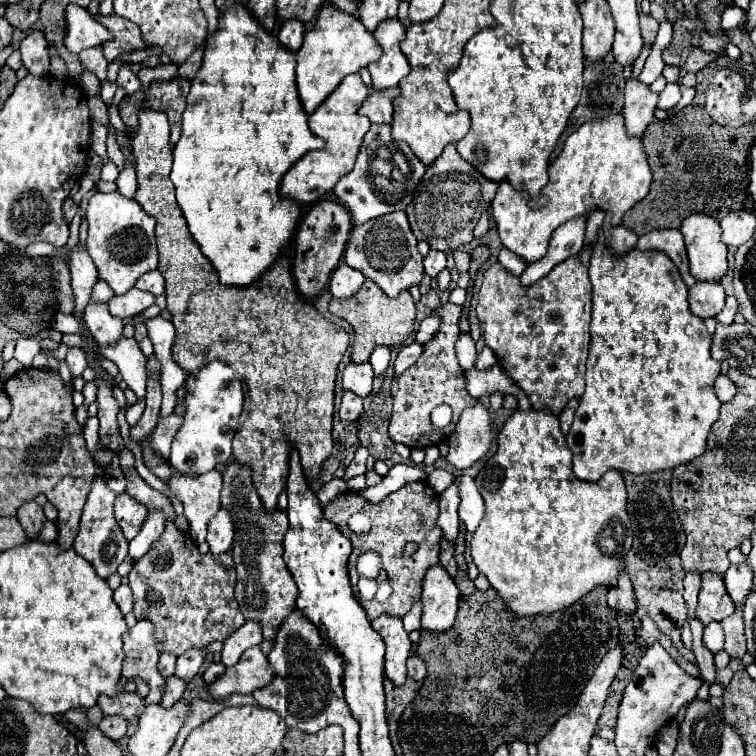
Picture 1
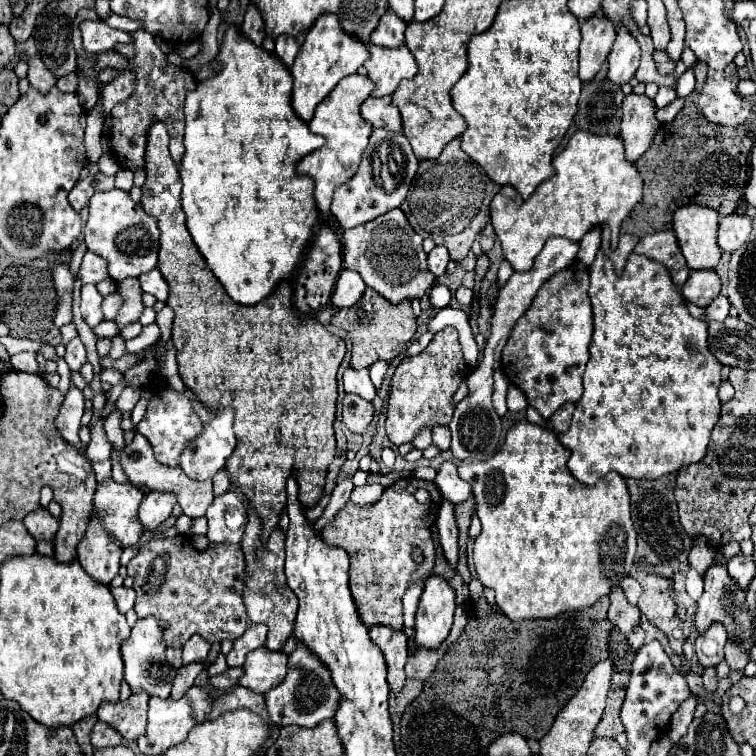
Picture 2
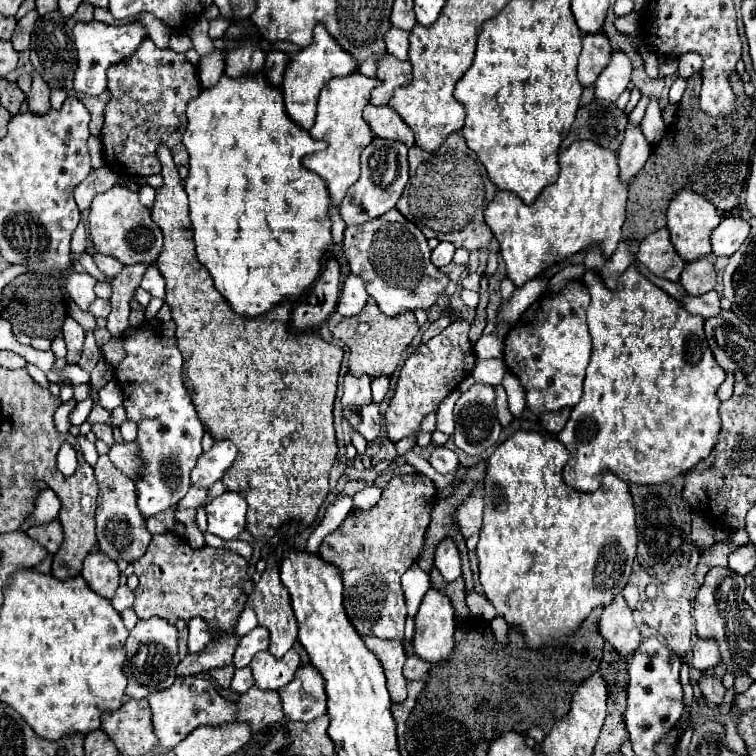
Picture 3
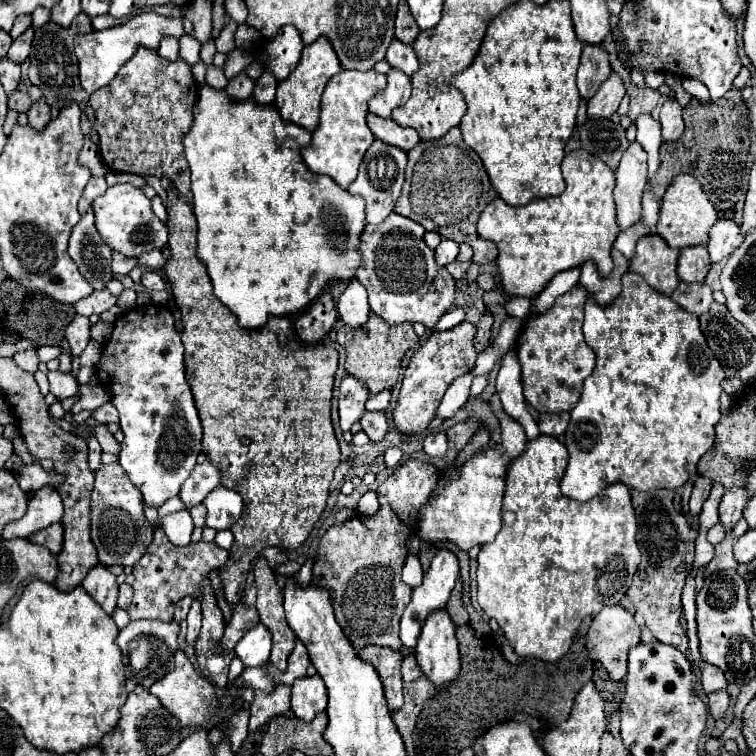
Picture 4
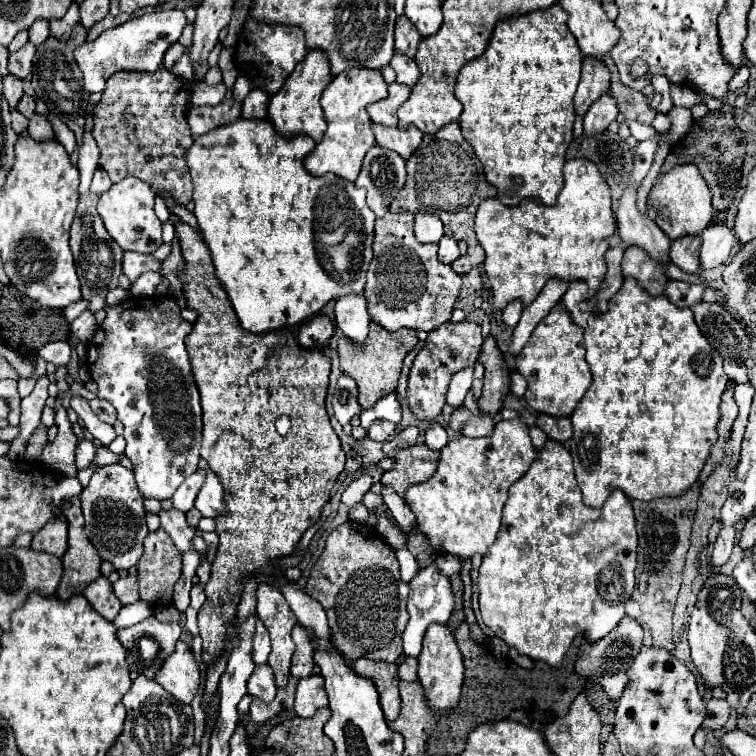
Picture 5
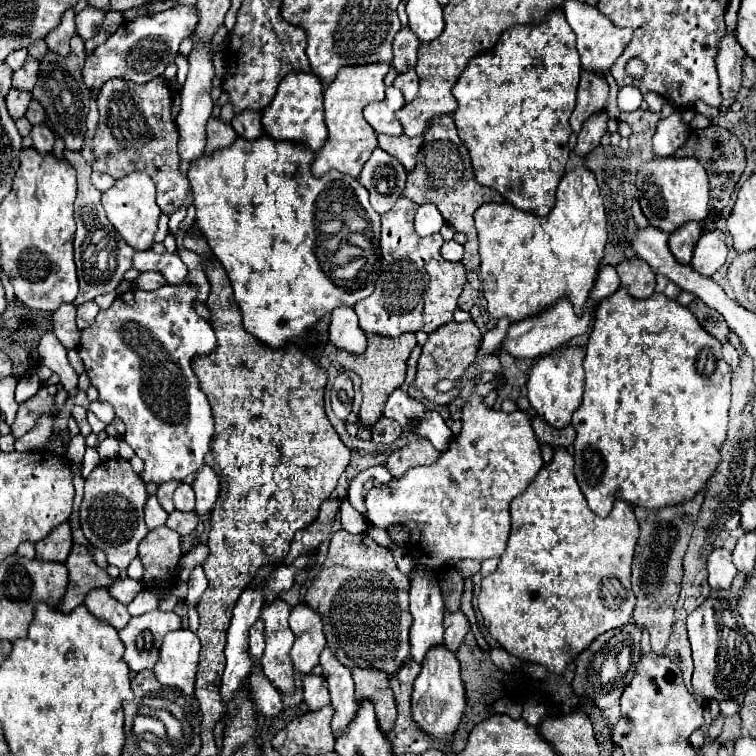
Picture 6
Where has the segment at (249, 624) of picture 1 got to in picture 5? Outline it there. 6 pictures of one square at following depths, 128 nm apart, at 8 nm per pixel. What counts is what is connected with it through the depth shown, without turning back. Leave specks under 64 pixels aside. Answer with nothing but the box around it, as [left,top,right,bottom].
[252,620,270,664]

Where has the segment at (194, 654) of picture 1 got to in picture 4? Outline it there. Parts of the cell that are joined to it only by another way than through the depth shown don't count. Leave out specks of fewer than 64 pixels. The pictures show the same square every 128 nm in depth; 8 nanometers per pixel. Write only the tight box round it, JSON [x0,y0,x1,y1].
[188,602,202,646]

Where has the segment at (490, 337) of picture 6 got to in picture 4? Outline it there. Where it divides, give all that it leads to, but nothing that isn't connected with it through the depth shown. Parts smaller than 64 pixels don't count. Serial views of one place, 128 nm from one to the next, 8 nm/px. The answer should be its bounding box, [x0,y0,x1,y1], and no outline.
[506,298,532,316]

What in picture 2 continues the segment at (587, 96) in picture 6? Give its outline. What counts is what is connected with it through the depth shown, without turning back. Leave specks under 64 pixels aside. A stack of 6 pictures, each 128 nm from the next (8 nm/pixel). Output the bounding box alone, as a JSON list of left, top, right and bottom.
[580,16,616,80]

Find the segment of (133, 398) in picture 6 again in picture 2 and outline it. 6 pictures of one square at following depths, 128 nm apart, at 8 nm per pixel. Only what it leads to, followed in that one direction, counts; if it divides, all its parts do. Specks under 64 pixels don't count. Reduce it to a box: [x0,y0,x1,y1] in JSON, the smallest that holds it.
[136,384,202,530]

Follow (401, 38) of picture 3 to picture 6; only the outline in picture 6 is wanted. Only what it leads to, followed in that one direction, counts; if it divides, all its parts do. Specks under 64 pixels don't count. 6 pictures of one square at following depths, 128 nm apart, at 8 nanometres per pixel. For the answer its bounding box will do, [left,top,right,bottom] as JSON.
[394,70,418,102]

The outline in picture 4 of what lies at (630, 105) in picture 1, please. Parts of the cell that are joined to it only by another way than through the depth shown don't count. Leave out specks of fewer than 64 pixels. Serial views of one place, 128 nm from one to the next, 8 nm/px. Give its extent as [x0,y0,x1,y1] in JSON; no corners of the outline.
[614,142,646,230]

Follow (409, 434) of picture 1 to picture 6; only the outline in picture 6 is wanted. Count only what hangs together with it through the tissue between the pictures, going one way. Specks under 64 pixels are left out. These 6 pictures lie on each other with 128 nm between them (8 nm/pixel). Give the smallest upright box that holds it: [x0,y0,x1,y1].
[414,320,482,406]

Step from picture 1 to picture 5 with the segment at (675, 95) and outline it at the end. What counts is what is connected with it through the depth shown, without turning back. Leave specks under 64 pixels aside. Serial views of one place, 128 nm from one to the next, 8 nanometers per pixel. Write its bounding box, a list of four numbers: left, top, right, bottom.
[628,122,654,140]

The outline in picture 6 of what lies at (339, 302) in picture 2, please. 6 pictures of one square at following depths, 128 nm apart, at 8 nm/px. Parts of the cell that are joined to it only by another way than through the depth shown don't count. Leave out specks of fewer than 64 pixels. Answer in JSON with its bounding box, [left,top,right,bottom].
[328,306,366,354]

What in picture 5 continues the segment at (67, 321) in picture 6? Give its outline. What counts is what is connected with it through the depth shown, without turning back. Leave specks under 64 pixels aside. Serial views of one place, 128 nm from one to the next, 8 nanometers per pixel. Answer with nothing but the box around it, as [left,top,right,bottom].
[64,300,88,322]

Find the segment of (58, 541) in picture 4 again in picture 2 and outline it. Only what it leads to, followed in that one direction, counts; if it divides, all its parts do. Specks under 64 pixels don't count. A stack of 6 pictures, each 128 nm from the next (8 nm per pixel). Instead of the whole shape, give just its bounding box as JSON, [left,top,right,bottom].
[22,508,58,540]

